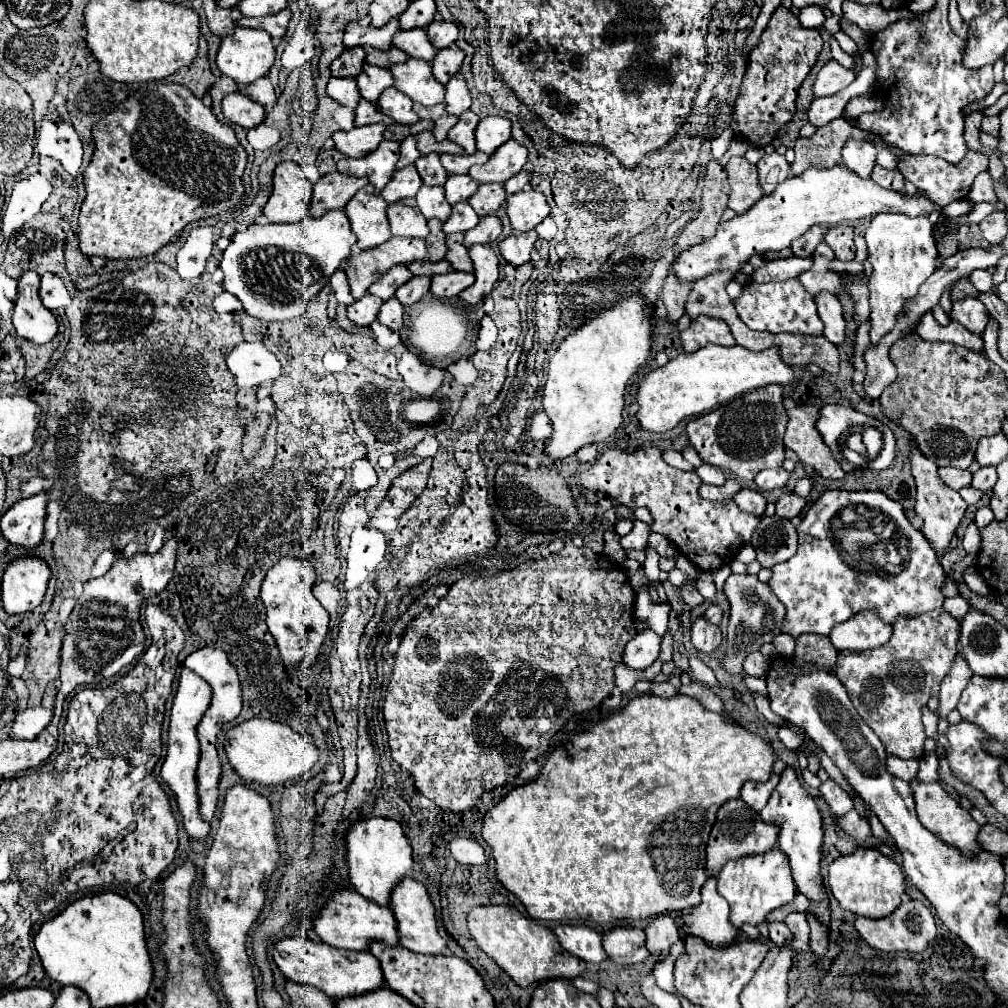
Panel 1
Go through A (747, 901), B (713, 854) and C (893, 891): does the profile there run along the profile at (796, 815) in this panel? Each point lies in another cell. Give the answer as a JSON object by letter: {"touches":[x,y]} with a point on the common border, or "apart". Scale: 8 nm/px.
{"A":{"touches":[789,866]},"B":{"touches":[771,822]},"C":{"touches":[826,885]}}

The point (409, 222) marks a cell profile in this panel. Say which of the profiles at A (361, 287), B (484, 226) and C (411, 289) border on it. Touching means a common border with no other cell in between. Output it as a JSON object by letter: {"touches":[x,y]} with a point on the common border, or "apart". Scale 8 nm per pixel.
{"A":{"touches":[408,237]},"B":"apart","C":"apart"}

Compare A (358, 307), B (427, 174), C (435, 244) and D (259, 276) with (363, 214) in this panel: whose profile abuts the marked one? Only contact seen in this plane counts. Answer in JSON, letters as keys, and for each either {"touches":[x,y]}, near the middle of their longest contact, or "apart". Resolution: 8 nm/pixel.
{"A":"apart","B":"apart","C":"apart","D":{"touches":[350,225]}}

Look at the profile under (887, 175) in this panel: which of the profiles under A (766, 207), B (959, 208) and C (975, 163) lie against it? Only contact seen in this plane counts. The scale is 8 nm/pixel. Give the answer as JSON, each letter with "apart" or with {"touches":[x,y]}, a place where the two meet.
{"A":{"touches":[887,188]},"B":"apart","C":{"touches":[901,174]}}

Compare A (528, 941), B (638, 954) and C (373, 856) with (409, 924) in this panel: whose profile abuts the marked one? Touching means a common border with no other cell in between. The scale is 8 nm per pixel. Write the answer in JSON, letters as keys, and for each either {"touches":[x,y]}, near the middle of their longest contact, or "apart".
{"A":"apart","B":"apart","C":{"touches":[393,888]}}

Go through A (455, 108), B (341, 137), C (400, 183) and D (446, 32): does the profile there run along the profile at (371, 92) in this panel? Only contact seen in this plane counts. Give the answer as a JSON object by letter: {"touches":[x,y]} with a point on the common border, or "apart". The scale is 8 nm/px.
{"A":"apart","B":"apart","C":"apart","D":"apart"}

